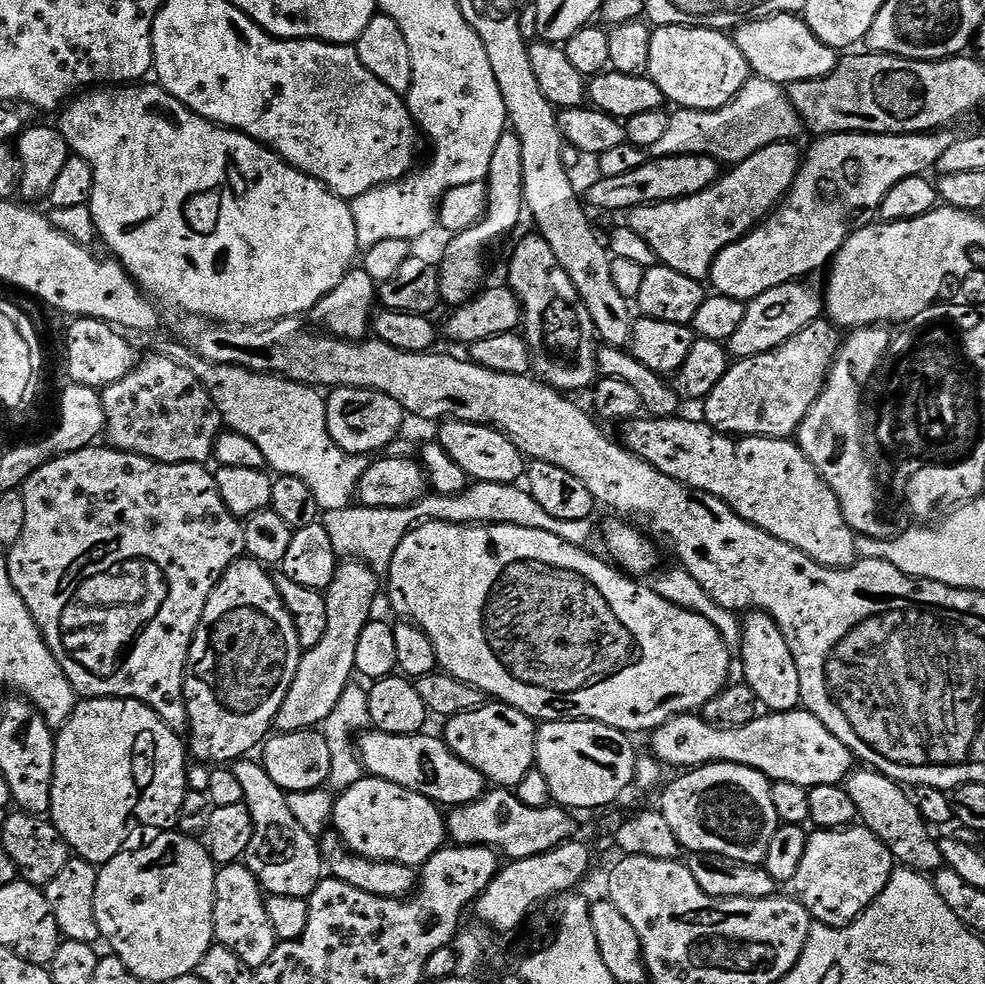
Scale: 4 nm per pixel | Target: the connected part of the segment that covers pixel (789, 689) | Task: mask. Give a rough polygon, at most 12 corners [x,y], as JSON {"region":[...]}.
{"region":[[743,617],[743,683],[769,713],[801,707],[798,666],[778,622]]}

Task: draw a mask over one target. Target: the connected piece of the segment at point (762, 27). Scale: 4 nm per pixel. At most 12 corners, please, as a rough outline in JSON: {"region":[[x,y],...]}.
{"region":[[783,12],[734,39],[755,75],[781,86],[822,78],[837,49]]}

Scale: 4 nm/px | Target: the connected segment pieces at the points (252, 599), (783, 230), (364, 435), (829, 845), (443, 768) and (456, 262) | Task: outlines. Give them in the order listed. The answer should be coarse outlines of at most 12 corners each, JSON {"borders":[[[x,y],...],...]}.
{"borders":[[[233,562],[202,610],[190,752],[252,754],[298,674],[273,573]],[[957,133],[819,137],[775,211],[716,255],[747,302],[823,269]],[[369,388],[327,397],[332,441],[355,456],[380,454],[406,413]],[[868,828],[809,835],[795,895],[845,928],[886,890],[890,850]],[[368,730],[354,748],[367,775],[438,806],[486,791],[482,773],[439,735]],[[505,130],[487,178],[488,208],[438,260],[440,298],[481,291],[484,259],[520,224],[522,142]]]}

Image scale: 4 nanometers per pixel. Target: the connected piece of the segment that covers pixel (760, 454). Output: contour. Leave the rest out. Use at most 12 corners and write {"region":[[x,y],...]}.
{"region":[[641,415],[654,470],[827,568],[858,559],[834,490],[788,438]]}

